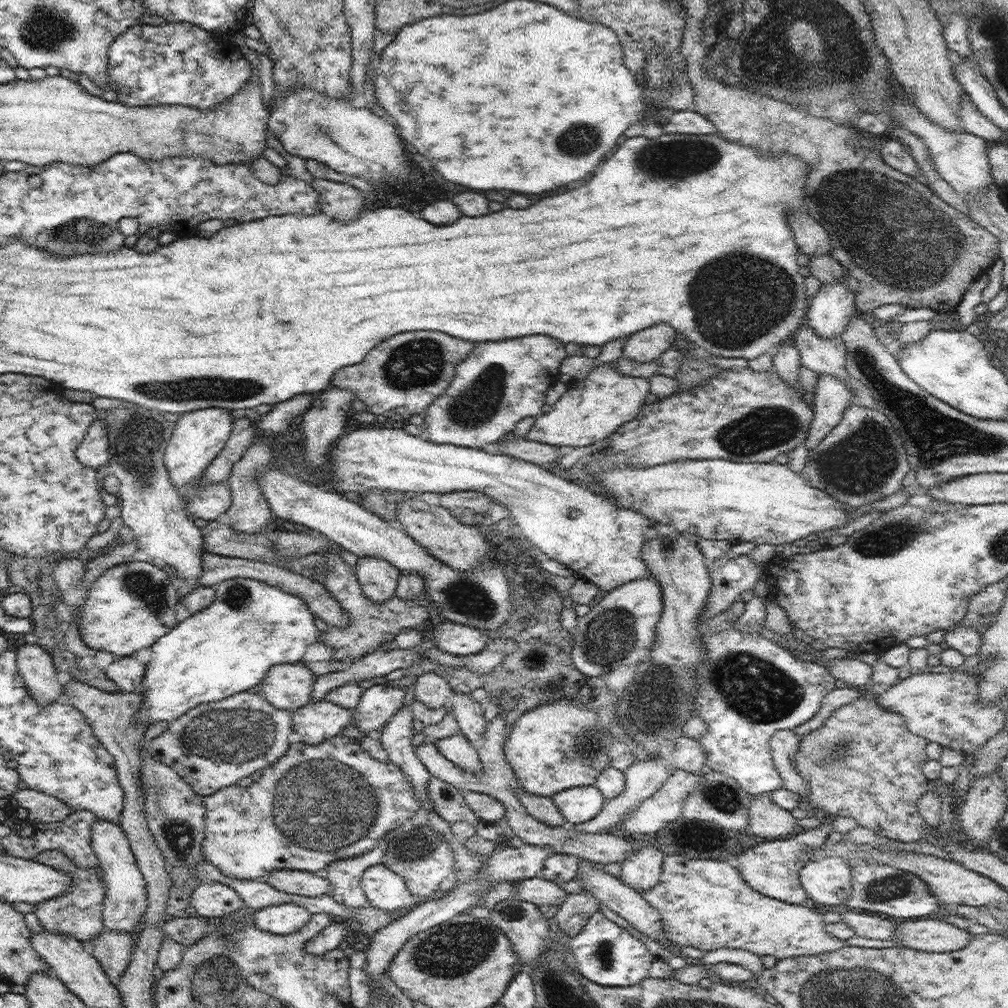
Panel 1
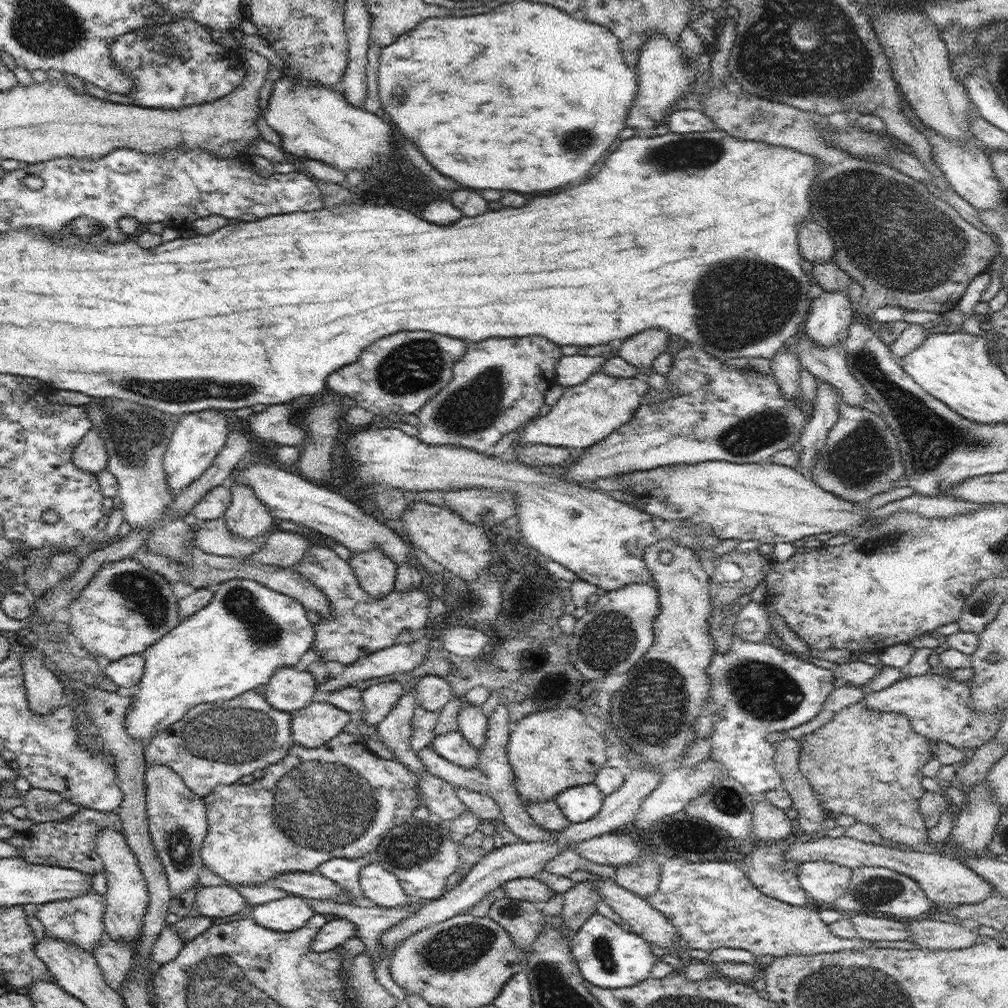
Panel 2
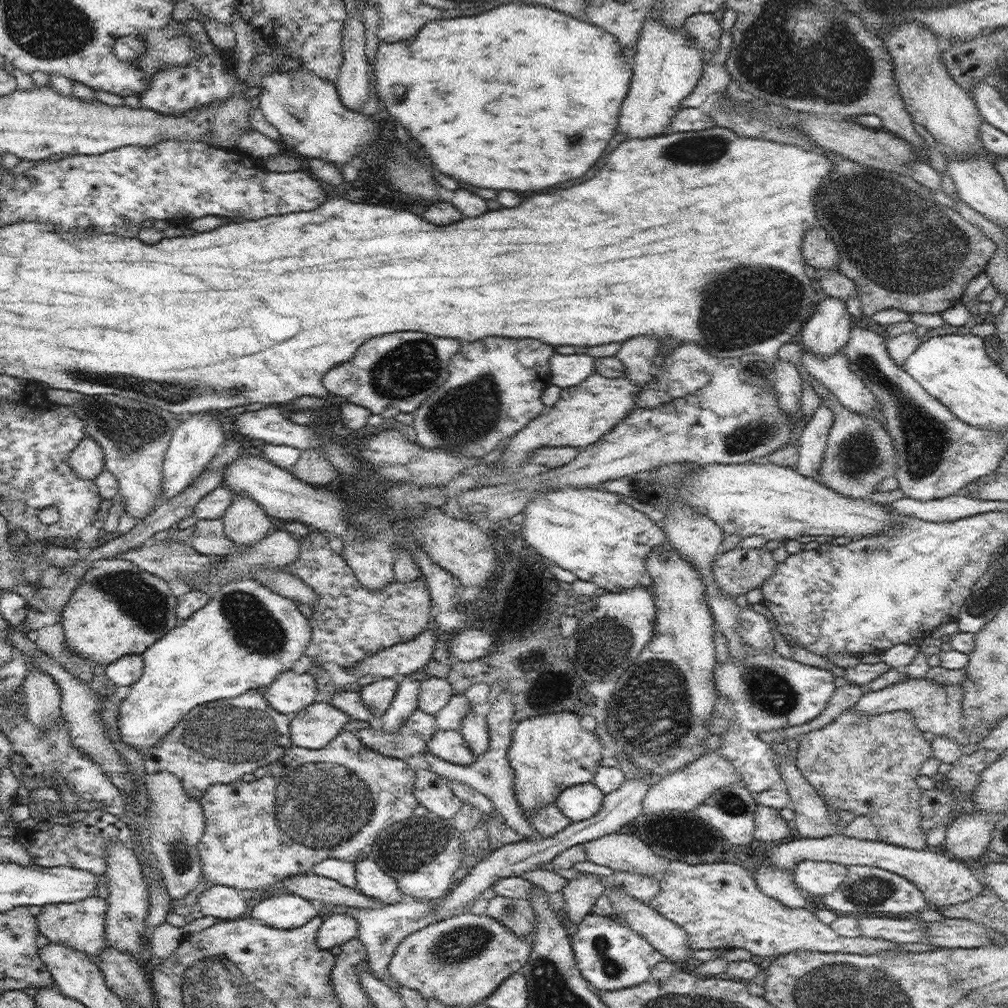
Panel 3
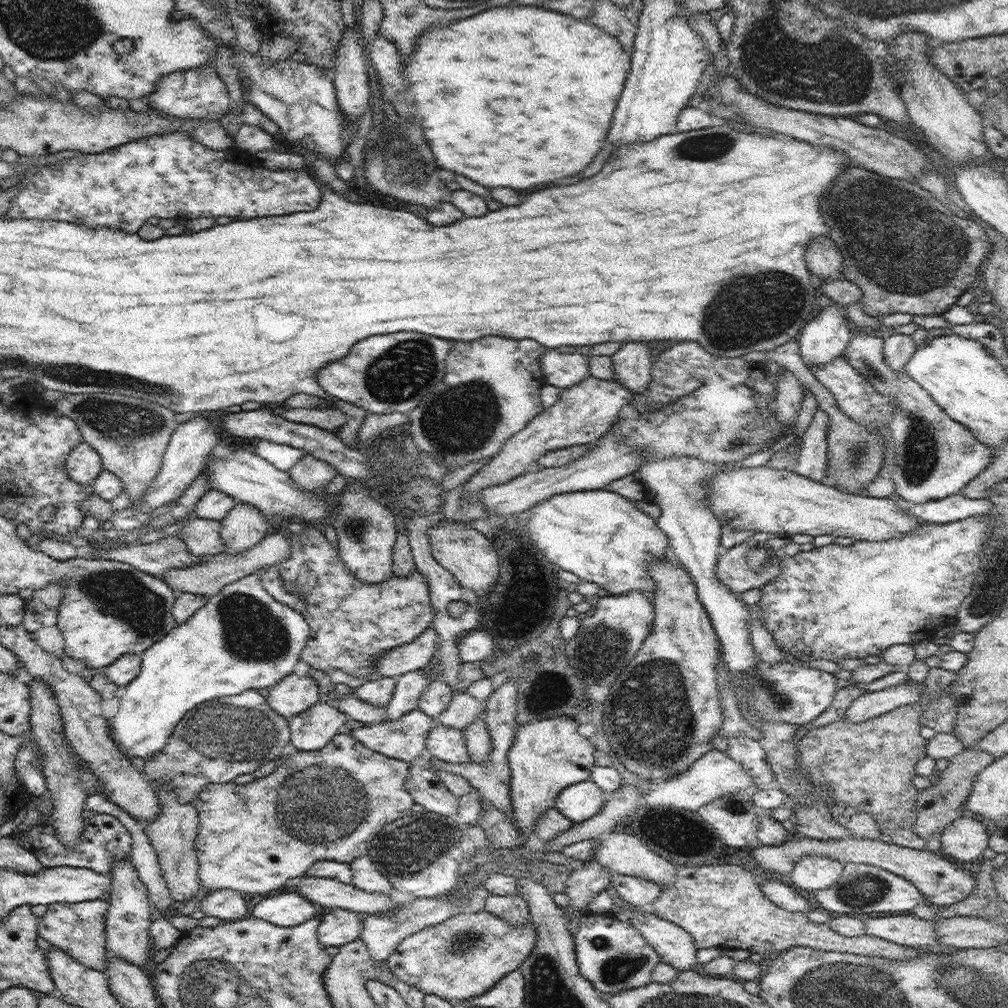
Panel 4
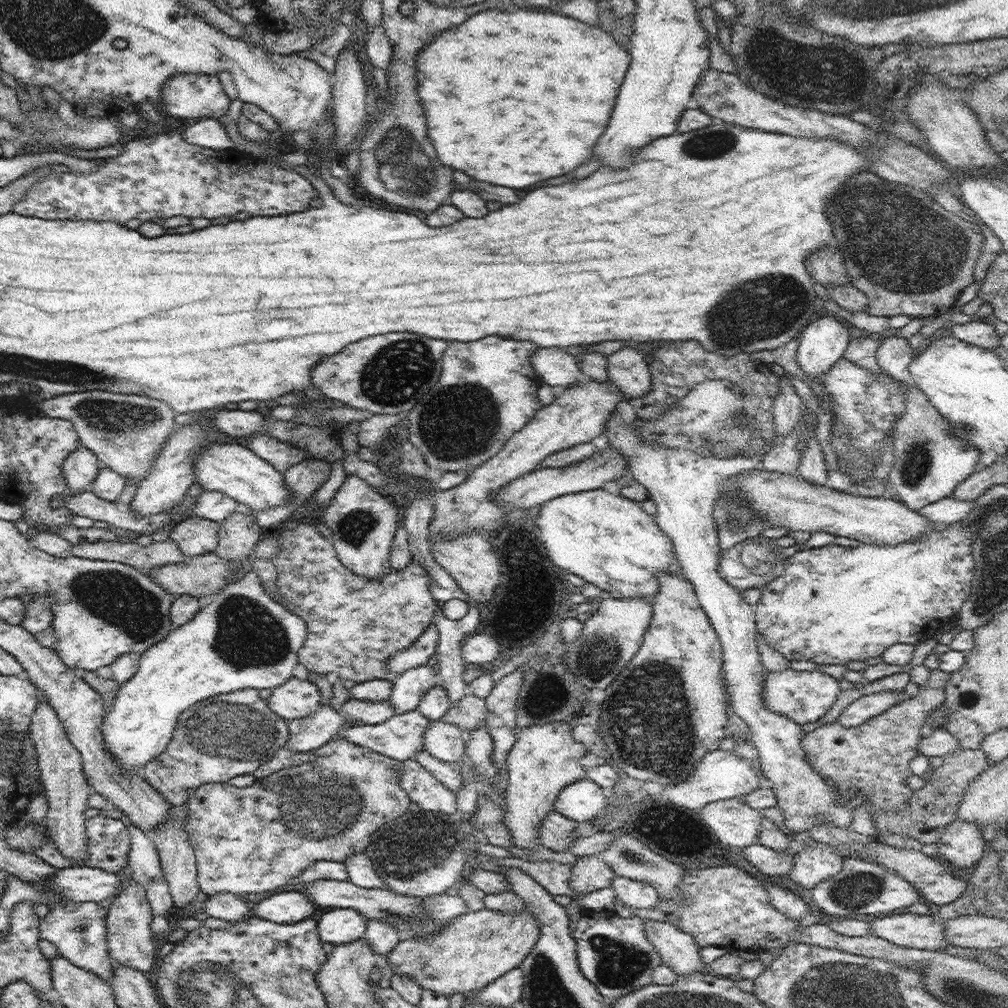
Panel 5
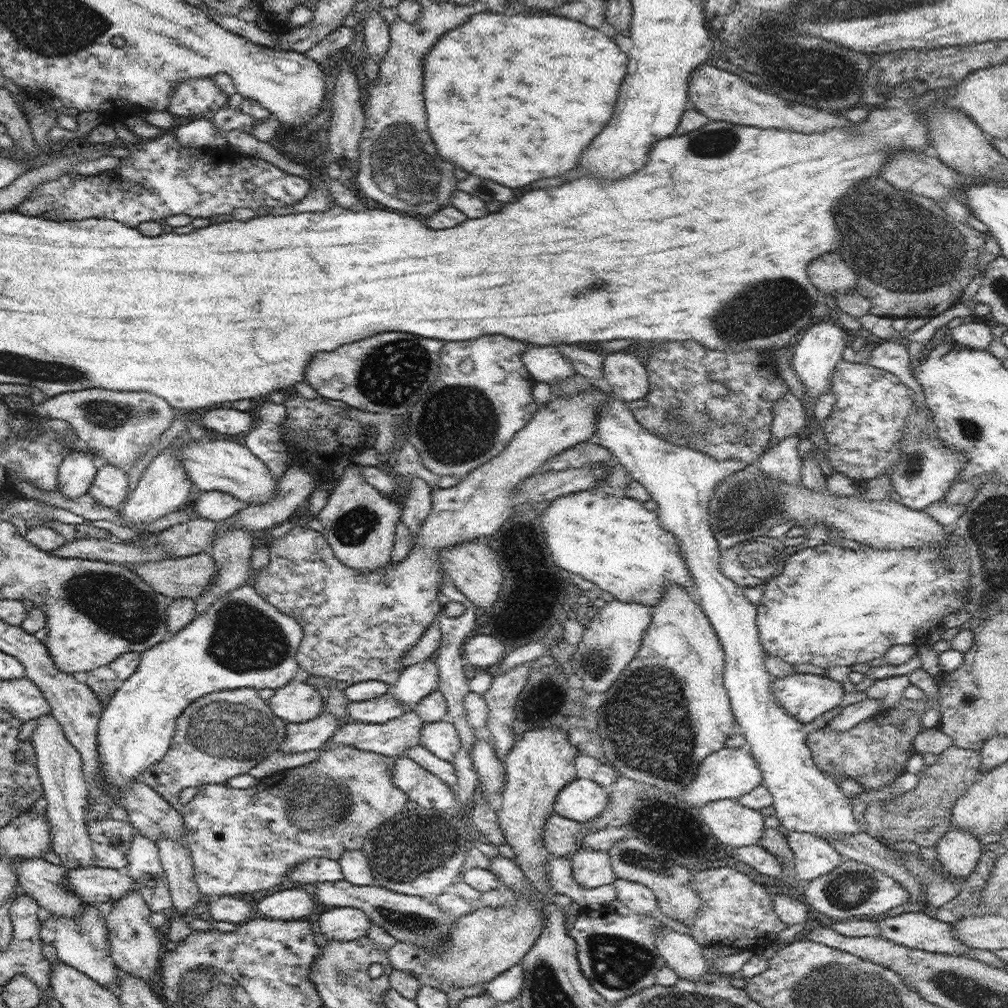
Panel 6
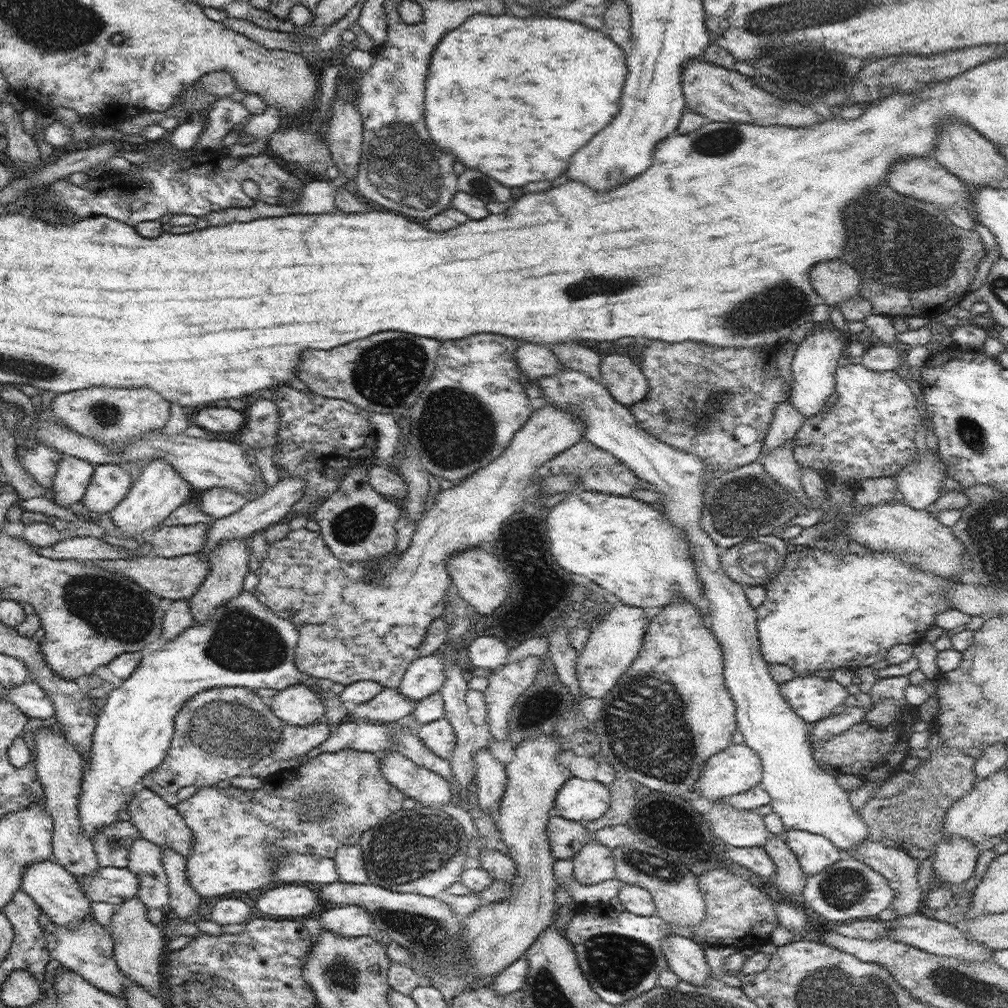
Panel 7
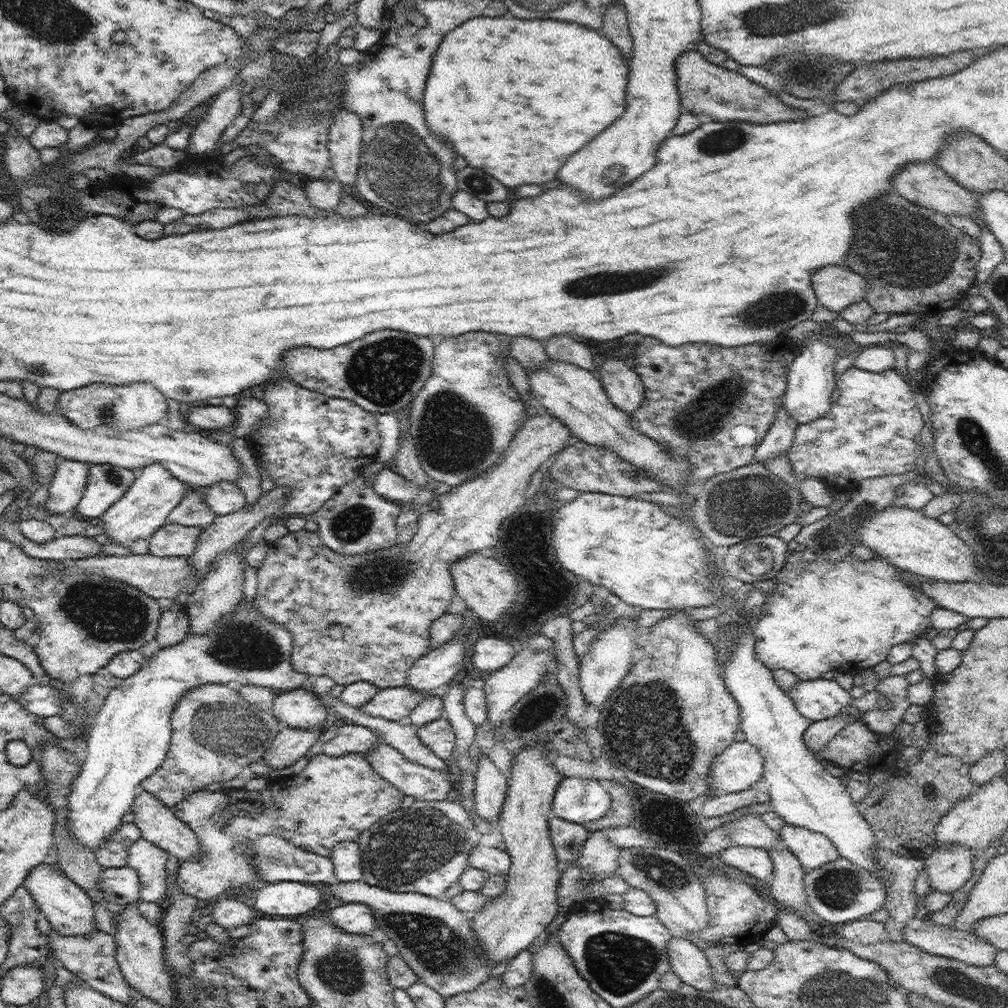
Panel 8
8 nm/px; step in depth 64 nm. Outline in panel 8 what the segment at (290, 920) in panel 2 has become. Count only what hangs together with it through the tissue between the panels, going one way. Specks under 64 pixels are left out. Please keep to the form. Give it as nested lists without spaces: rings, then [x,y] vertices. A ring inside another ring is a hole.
[[[289,880],[270,883],[252,894],[256,894],[256,900],[252,900],[256,912],[277,914],[279,917],[306,915],[326,896],[311,883]]]

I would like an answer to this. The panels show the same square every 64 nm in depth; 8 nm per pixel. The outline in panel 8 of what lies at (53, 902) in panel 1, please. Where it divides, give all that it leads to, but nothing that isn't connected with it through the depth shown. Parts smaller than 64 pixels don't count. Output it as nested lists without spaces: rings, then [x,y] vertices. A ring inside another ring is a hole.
[[[52,930],[49,937],[49,947],[51,958],[62,961],[65,968],[88,987],[109,996],[112,1000],[120,1001],[131,1007],[131,1000],[134,990],[129,982],[124,978],[118,961],[116,960],[115,937],[96,930],[86,935],[64,936]]]

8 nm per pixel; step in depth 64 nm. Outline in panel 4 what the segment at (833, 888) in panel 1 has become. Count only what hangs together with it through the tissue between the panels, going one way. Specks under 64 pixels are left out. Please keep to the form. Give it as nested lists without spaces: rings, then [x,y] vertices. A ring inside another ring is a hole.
[[[805,856],[797,861],[791,880],[799,888],[814,893],[832,886],[842,874],[844,864],[825,856]]]

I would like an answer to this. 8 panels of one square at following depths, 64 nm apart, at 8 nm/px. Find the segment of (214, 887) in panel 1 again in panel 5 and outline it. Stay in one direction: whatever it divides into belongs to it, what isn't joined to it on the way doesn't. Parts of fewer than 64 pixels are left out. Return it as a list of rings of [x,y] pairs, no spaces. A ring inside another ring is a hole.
[[[219,892],[209,895],[203,910],[212,918],[227,920],[231,924],[242,922],[252,915],[253,906],[244,902],[244,897],[231,892]]]

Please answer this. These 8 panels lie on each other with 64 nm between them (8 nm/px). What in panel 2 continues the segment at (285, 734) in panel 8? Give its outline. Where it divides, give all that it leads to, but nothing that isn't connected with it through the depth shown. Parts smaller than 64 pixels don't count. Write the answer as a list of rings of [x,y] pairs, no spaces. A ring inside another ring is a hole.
[[[327,701],[312,702],[291,714],[293,742],[305,747],[319,747],[338,736],[352,716]]]

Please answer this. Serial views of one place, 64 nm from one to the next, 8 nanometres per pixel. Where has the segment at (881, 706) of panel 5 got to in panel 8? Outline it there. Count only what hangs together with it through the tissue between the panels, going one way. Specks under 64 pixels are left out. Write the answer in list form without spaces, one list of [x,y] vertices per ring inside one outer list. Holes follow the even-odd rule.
[[[840,714],[834,716],[834,718],[812,722],[803,734],[806,746],[816,754],[822,750],[823,746],[826,746],[830,742],[831,738],[834,738],[836,734],[846,729],[848,721],[856,719],[858,719],[857,716]]]

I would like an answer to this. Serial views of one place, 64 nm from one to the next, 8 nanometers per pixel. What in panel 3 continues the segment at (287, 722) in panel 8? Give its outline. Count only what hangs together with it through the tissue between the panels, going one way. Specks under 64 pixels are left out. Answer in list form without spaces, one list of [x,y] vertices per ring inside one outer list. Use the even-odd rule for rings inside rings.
[[[286,670],[270,684],[265,699],[274,711],[291,717],[310,707],[316,702],[317,696],[318,688],[314,676]]]

